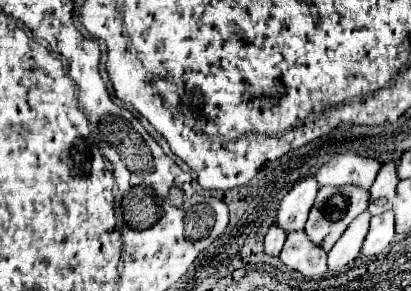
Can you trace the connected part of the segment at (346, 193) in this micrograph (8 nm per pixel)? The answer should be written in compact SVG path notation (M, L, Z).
M356 186L320 188L304 228L306 236L328 252L350 222L368 208L368 194L368 190Z

